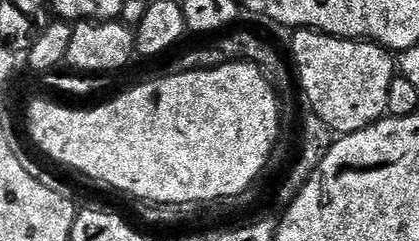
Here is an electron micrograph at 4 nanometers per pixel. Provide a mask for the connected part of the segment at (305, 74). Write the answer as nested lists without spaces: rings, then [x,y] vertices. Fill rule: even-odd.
[[[309,28],[298,29],[291,40],[291,56],[295,59],[295,72],[299,75],[299,84],[307,95],[310,111],[327,122],[335,134],[356,132],[376,124],[388,115],[389,86],[397,75],[397,60],[392,53],[370,40],[343,40],[339,36],[330,36]]]

